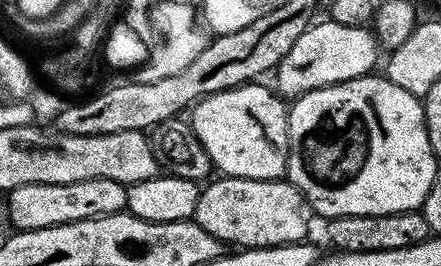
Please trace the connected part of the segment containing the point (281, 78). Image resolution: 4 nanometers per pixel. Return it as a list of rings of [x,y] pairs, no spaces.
[[[324,19],[316,20],[293,43],[289,55],[281,59],[281,63],[274,70],[273,78],[279,86],[278,92],[284,98],[294,99],[303,93],[314,89],[324,89],[330,85],[337,85],[340,81],[352,81],[358,77],[368,76],[375,65],[375,60],[381,54],[381,45],[370,28],[358,25],[345,27],[341,23]]]

